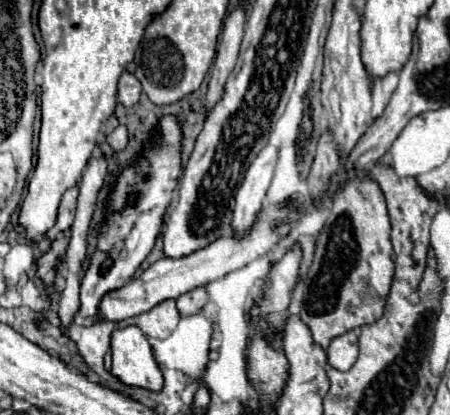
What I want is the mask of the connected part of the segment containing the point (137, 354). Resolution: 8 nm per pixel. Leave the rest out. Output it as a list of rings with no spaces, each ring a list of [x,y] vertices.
[[[137,326],[117,328],[111,334],[111,374],[127,386],[161,390],[163,374],[155,362],[147,336]]]

